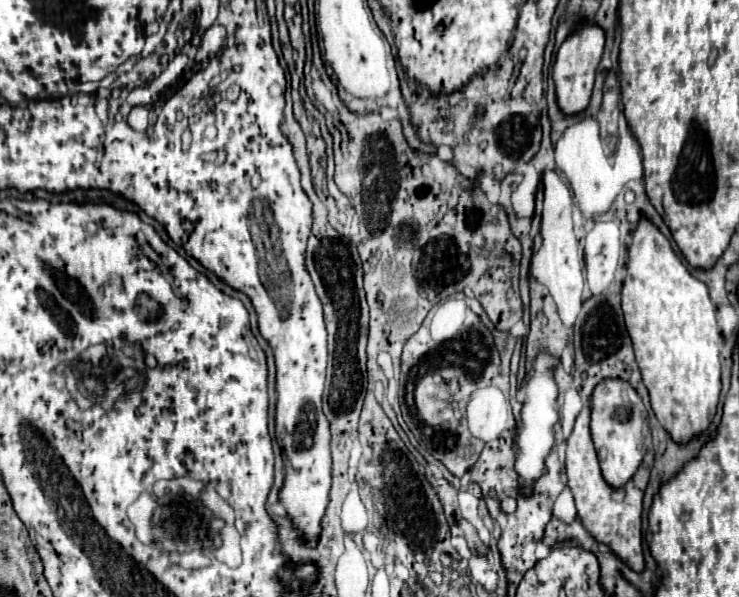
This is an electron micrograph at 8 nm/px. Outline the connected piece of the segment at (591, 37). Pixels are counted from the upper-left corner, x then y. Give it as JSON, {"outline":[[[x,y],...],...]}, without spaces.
{"outline":[[[596,23],[582,25],[558,49],[556,61],[552,67],[552,79],[556,85],[556,103],[564,115],[576,115],[586,111],[592,97],[594,75],[596,75],[596,67],[600,63],[602,51],[604,51],[604,31]]]}

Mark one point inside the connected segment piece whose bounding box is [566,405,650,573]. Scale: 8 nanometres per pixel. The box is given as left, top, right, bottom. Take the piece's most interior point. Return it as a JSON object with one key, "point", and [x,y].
{"point":[612,516]}

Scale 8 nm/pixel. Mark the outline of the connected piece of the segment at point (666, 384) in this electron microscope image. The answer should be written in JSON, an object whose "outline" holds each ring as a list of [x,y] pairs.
{"outline":[[[648,219],[632,235],[622,311],[656,419],[680,445],[704,433],[720,401],[720,329],[702,281],[690,275],[670,241]]]}

